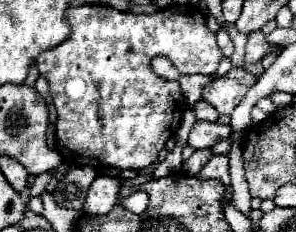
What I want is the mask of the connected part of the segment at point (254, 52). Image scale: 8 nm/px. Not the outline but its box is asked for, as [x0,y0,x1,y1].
[244,34,280,64]

